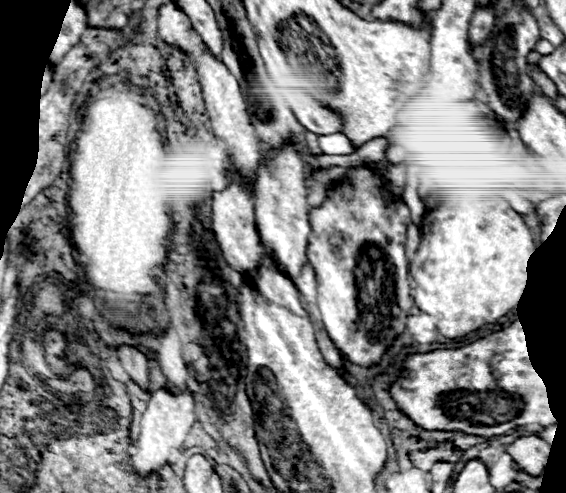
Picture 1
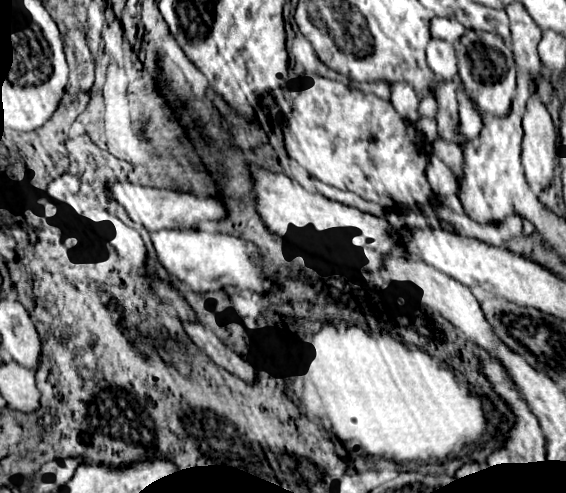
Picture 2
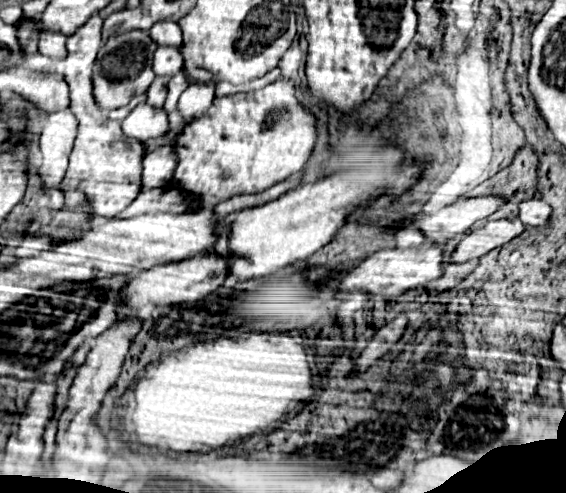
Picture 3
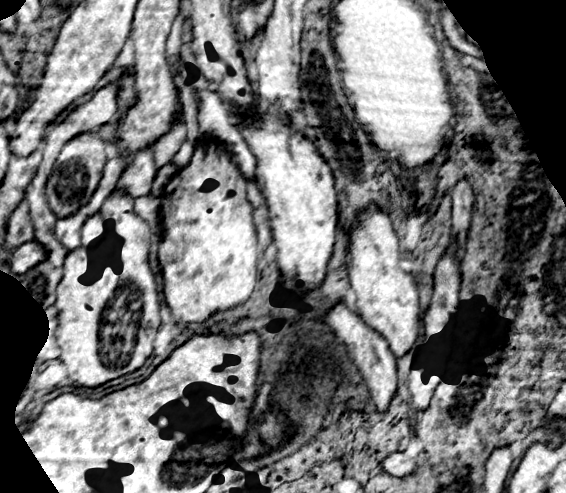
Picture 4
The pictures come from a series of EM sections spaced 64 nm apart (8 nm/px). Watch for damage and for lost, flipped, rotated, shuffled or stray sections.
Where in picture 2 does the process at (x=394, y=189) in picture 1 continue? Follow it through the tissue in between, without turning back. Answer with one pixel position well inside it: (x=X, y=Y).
(x=471, y=124)

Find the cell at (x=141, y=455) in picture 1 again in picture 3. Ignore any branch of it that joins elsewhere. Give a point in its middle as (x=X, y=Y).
(x=388, y=274)

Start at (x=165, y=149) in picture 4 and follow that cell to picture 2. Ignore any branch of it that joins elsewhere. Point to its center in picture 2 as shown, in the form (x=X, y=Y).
(x=451, y=154)

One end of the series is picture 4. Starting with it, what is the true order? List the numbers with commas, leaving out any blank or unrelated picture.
4, 2, 3, 1

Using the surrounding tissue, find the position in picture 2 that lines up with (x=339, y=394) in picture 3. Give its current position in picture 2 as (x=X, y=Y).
(x=251, y=391)

